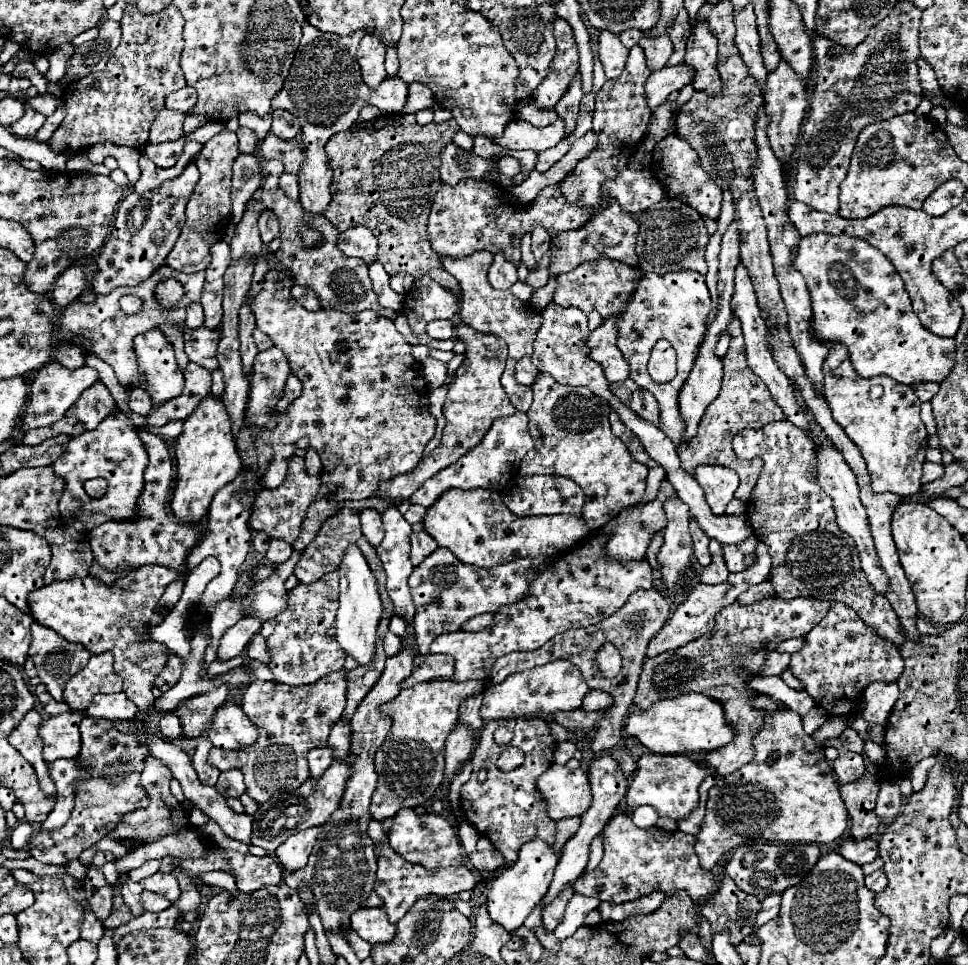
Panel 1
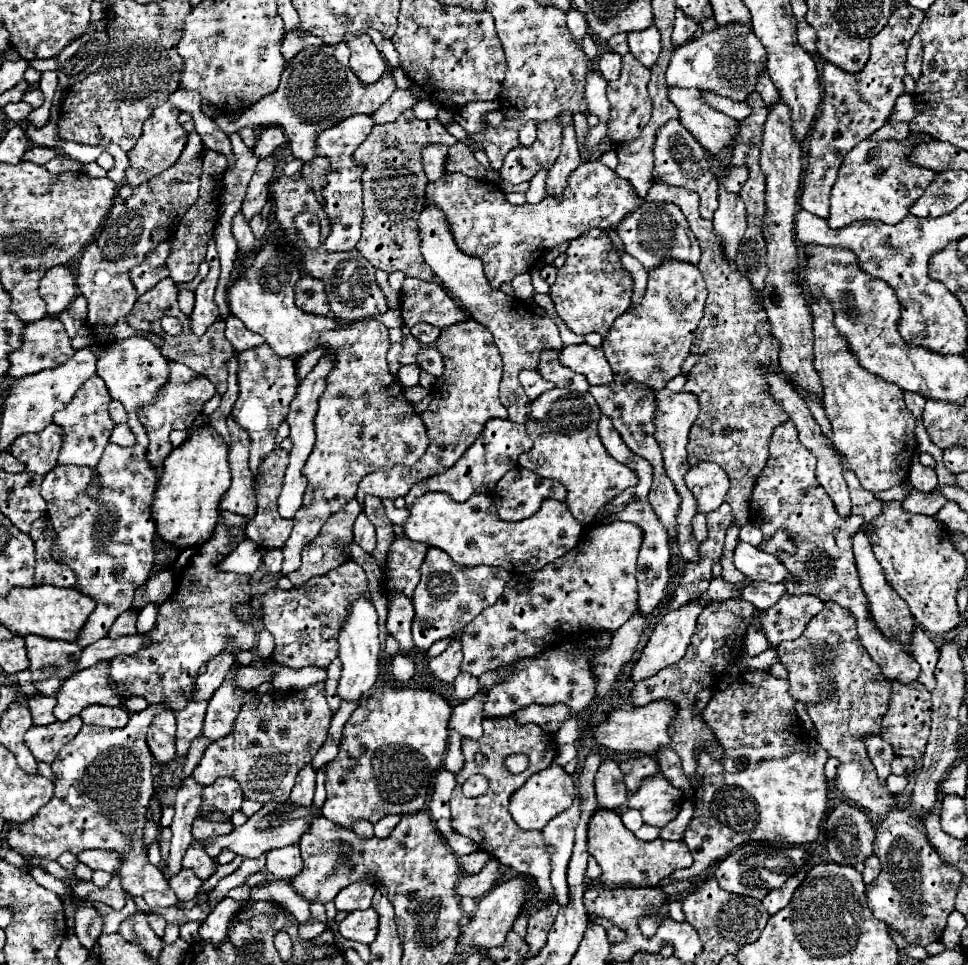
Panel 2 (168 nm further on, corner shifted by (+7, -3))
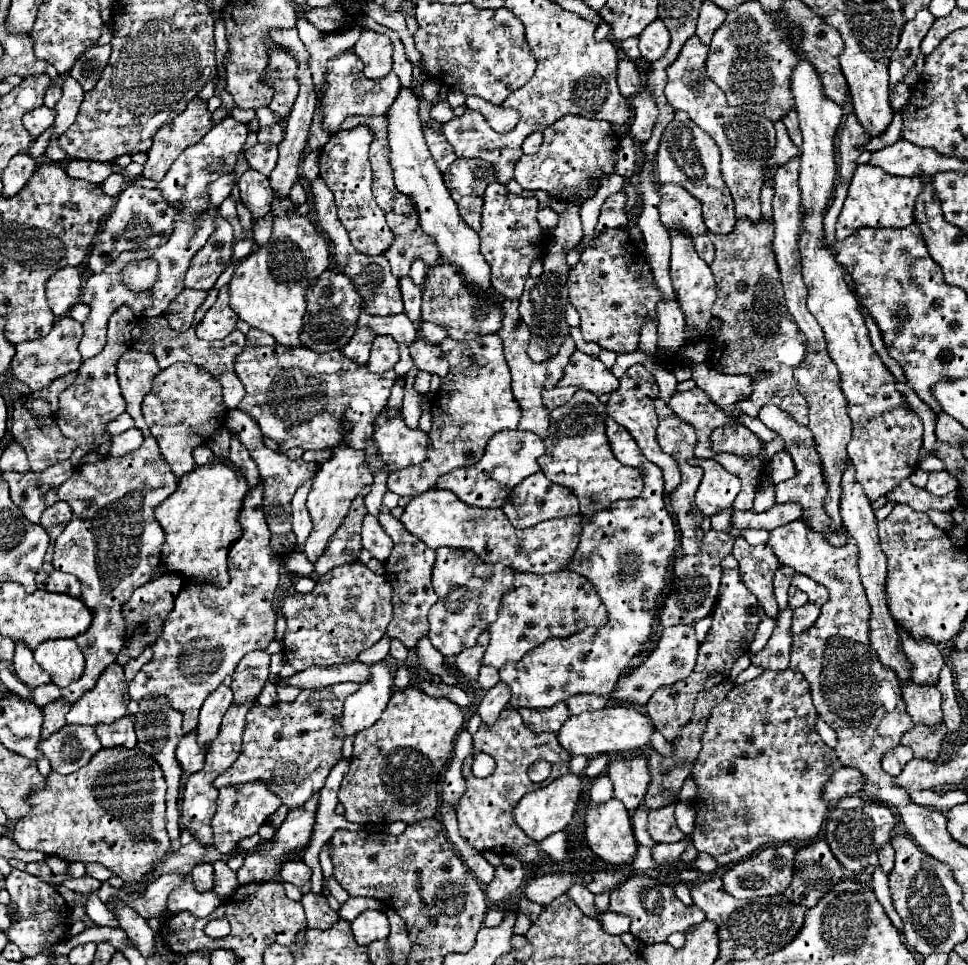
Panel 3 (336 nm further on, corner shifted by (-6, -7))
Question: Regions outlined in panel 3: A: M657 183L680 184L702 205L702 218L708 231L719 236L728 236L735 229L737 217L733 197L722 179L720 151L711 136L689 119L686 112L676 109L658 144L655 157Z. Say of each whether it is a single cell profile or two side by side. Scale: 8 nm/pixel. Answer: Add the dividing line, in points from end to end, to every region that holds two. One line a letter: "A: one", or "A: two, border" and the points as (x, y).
A: one

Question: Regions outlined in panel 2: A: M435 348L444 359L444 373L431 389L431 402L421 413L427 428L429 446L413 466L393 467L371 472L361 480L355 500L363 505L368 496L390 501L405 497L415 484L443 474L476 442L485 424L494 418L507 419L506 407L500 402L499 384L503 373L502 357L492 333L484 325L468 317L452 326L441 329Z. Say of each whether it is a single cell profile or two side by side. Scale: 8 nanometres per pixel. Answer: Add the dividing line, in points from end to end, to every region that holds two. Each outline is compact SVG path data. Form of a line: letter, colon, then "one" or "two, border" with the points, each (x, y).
A: one

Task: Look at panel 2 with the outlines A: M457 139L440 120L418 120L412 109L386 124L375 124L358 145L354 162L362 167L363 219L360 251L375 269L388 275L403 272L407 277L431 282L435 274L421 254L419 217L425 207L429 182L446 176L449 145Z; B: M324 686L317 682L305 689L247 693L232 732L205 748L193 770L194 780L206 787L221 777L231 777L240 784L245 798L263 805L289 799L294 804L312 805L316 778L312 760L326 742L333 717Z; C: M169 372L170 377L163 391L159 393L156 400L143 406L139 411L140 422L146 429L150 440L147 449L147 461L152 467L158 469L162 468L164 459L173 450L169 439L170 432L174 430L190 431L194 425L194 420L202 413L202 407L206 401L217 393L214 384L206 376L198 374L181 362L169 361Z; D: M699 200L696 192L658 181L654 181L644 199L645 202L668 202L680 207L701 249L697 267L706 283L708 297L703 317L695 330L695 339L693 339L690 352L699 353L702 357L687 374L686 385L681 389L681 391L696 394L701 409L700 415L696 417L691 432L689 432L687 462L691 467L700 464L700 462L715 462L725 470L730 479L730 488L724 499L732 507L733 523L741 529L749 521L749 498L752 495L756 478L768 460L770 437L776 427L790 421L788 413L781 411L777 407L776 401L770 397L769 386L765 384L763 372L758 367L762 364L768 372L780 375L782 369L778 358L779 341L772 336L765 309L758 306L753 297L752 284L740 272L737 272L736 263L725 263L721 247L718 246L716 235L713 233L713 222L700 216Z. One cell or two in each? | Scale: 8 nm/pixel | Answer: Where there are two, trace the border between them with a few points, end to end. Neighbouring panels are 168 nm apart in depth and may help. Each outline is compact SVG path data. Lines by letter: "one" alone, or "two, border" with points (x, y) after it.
A: two, border (448, 145), (444, 143), (430, 143), (421, 152), (424, 173), (429, 181)
B: two, border (311, 763), (306, 763), (297, 772), (290, 790), (290, 798)
C: one
D: one

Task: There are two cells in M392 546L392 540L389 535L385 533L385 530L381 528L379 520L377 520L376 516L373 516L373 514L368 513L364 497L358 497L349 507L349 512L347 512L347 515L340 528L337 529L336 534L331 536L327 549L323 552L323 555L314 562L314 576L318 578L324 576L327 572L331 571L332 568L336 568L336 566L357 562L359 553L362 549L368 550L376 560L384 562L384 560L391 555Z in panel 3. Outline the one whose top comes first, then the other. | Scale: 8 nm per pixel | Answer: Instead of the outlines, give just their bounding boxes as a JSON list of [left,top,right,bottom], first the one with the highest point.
[[314,497,368,576],[362,513,392,562]]

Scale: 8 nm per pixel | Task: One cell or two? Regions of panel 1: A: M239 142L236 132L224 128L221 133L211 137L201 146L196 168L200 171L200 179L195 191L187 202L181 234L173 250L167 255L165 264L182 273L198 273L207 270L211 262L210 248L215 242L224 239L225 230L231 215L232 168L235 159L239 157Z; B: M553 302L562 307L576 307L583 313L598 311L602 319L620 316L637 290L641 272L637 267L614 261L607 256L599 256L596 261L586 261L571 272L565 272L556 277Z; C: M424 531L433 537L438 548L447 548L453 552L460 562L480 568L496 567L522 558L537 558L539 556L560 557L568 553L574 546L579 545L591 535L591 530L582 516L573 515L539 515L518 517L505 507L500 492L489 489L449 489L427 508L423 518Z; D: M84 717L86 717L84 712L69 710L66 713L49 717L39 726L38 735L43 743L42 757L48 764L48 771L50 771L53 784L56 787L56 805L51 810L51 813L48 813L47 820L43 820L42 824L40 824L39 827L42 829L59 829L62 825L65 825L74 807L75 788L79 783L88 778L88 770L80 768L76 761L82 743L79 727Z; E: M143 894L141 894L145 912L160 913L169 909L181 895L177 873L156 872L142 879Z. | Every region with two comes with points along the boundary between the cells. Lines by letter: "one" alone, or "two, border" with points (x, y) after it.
A: one
B: one
C: one
D: two, border (75, 758), (58, 758), (48, 764)
E: two, border (144, 890), (160, 893), (171, 903)

